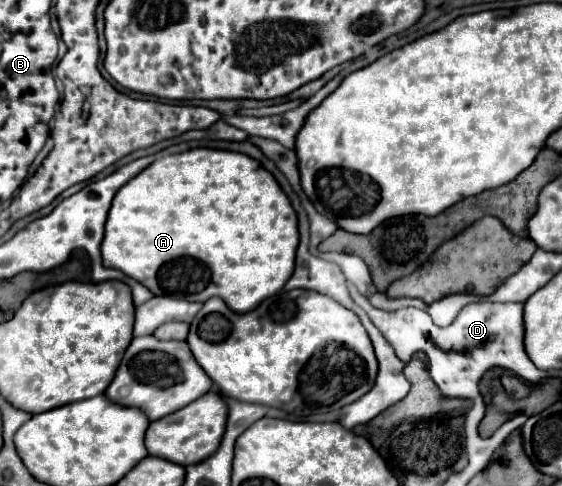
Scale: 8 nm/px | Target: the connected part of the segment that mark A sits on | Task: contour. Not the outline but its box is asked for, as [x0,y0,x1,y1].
[101,149,297,313]

